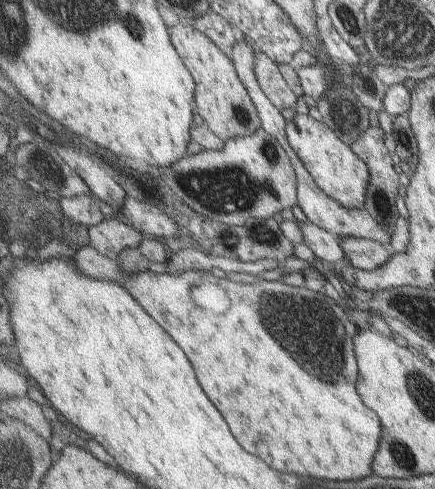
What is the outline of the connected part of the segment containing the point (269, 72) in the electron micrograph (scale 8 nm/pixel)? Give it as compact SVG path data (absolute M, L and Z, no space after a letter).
M257 46L256 50L256 62L254 71L260 87L266 97L281 110L294 107L296 104L296 94L292 92L292 88L288 86L288 82L284 80L278 64L274 60L270 60L270 57L266 52L262 52Z

